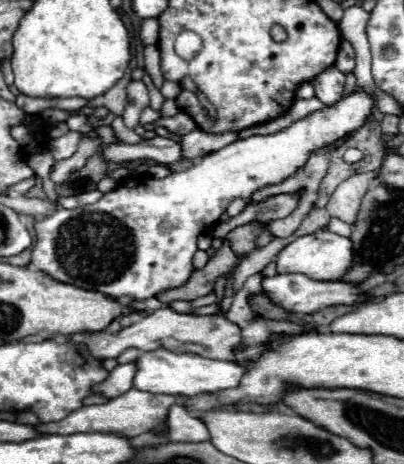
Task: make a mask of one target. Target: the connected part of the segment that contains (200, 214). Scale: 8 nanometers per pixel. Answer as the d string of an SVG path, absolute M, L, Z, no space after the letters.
M356 88L352 94L344 96L336 104L326 106L324 110L294 122L290 128L278 134L250 136L246 140L236 140L218 152L212 152L196 160L194 166L184 172L170 172L162 180L150 178L146 174L128 178L116 190L104 194L96 204L74 210L56 208L52 216L34 222L36 240L30 254L30 266L42 270L44 274L52 276L58 282L72 284L84 290L98 290L108 298L118 300L152 298L162 290L182 286L194 270L192 256L198 250L196 246L198 236L210 230L210 226L214 226L214 222L220 220L220 214L226 212L226 206L234 198L250 200L254 190L264 188L268 184L280 184L282 180L292 176L298 168L302 168L314 150L344 138L348 132L356 132L366 122L372 108L374 100L366 92Z

